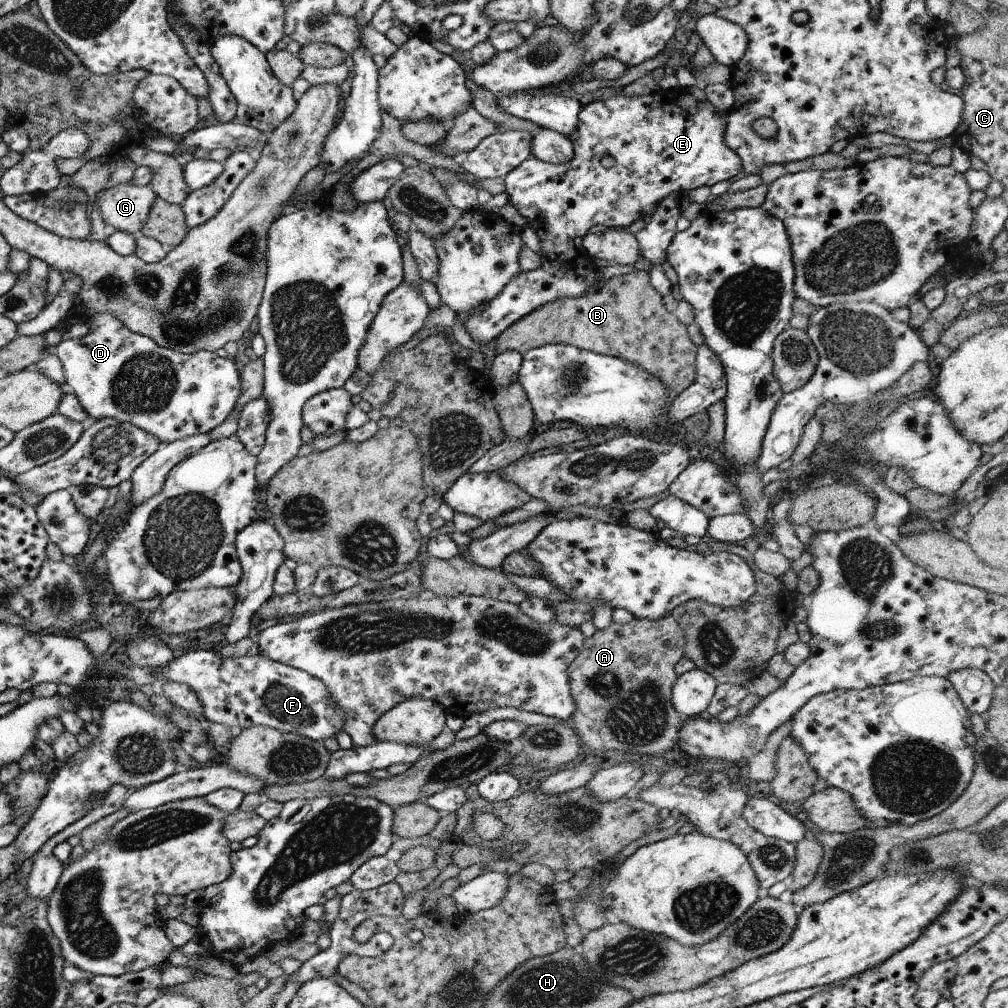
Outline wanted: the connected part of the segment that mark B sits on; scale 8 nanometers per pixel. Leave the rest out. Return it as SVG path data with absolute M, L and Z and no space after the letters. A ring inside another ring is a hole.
M635 269L635 272L630 272L624 275L617 274L610 279L601 279L600 281L595 282L595 286L593 288L589 288L589 290L587 290L585 294L579 296L579 298L559 298L559 300L553 300L553 302L539 306L539 308L532 310L529 312L529 314L522 316L519 320L516 320L513 324L510 324L505 330L503 330L503 332L500 332L496 336L494 354L501 354L501 352L507 351L525 354L527 350L543 346L544 344L569 344L571 346L575 346L575 348L597 352L598 354L623 358L623 360L627 360L627 362L631 362L631 364L635 364L635 366L643 368L643 370L651 374L653 378L657 378L657 380L659 380L659 382L661 382L661 384L663 384L667 390L671 390L671 394L676 397L694 380L696 346L693 344L693 342L691 342L689 336L687 336L687 332L685 331L686 326L679 324L679 322L677 322L677 318L675 318L675 315L671 316L671 313L667 312L667 310L663 308L663 304L661 304L661 297L662 296L649 284L649 276L647 271L638 271Z

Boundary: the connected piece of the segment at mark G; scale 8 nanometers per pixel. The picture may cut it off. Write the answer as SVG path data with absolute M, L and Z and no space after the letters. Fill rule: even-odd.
M119 183L99 192L96 205L105 225L133 235L141 230L156 197L150 185Z

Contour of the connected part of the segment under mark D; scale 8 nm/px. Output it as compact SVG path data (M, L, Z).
M110 312L90 317L86 320L89 332L85 336L77 340L65 339L51 352L60 360L66 388L75 395L90 421L112 418L120 423L133 424L155 436L160 443L170 443L205 434L229 416L240 393L240 380L238 370L227 357L211 351L185 354L157 346L151 338L127 330Z

